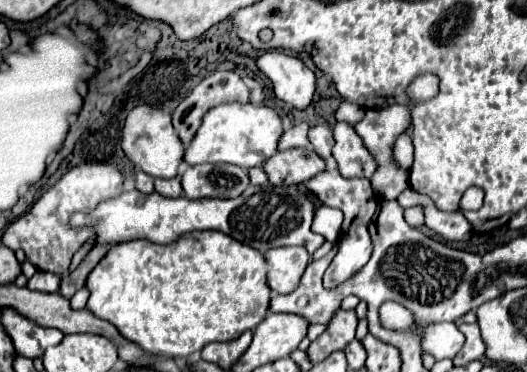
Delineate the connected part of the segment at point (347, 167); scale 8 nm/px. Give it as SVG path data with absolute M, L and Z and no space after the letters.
M336 122L334 140L336 144L332 154L338 162L340 174L344 178L372 178L376 164L370 152L366 152L366 146L362 144L362 138L356 134L356 130L346 122Z

